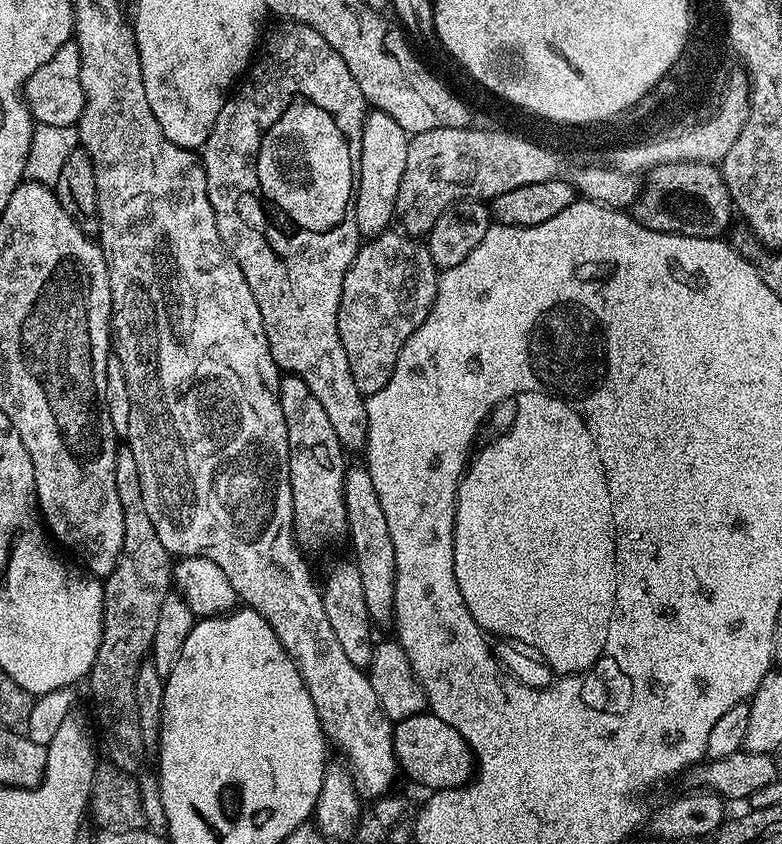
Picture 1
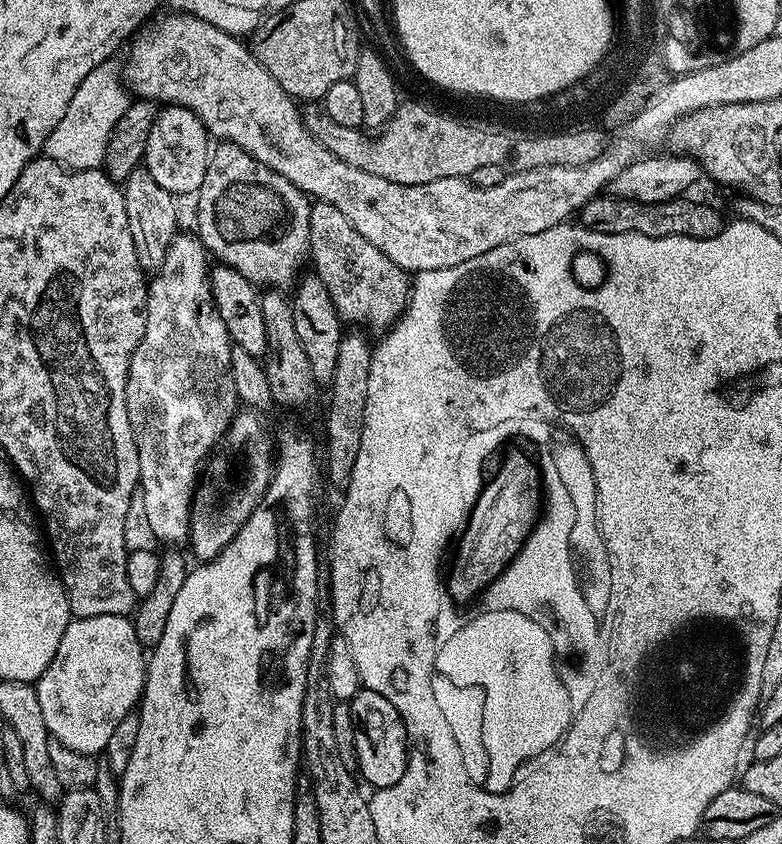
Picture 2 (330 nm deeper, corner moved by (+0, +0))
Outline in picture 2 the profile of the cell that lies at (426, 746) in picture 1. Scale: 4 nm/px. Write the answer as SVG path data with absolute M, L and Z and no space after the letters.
M361 687L347 701L350 718L353 719L354 746L356 747L358 776L373 789L394 786L408 769L408 735L402 722L402 714L394 710L391 702L374 690Z

